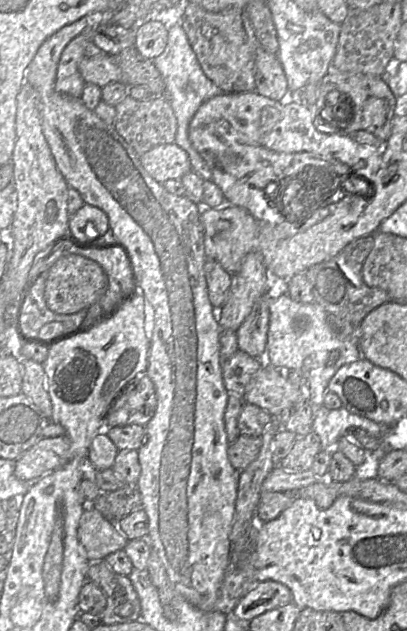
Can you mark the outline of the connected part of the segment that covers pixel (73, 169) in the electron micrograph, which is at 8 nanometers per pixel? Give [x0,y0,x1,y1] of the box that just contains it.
[25,16,237,611]

